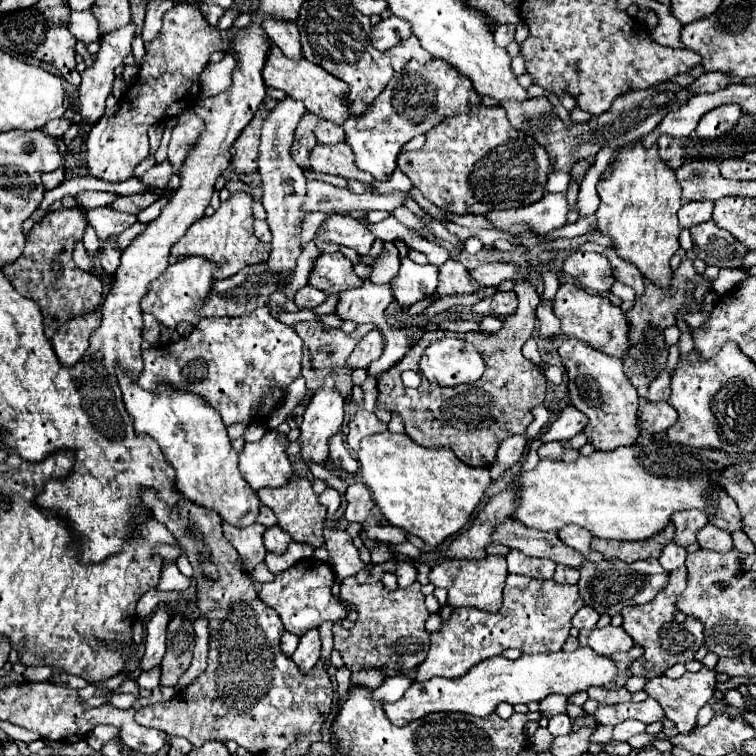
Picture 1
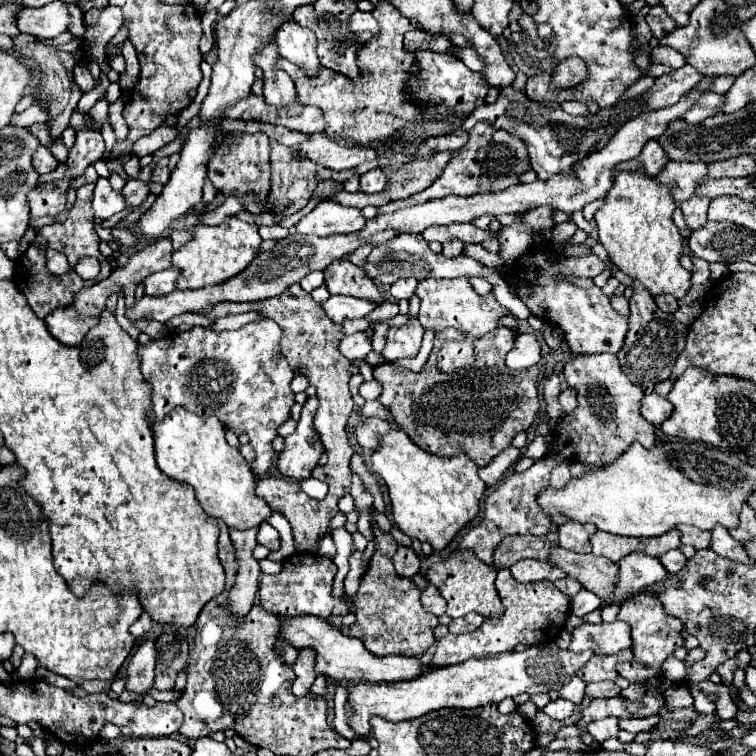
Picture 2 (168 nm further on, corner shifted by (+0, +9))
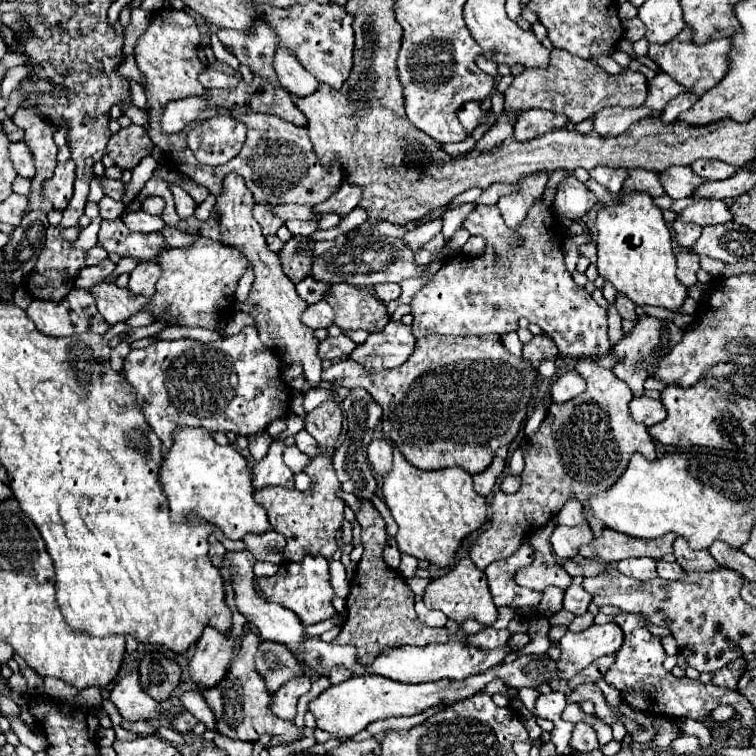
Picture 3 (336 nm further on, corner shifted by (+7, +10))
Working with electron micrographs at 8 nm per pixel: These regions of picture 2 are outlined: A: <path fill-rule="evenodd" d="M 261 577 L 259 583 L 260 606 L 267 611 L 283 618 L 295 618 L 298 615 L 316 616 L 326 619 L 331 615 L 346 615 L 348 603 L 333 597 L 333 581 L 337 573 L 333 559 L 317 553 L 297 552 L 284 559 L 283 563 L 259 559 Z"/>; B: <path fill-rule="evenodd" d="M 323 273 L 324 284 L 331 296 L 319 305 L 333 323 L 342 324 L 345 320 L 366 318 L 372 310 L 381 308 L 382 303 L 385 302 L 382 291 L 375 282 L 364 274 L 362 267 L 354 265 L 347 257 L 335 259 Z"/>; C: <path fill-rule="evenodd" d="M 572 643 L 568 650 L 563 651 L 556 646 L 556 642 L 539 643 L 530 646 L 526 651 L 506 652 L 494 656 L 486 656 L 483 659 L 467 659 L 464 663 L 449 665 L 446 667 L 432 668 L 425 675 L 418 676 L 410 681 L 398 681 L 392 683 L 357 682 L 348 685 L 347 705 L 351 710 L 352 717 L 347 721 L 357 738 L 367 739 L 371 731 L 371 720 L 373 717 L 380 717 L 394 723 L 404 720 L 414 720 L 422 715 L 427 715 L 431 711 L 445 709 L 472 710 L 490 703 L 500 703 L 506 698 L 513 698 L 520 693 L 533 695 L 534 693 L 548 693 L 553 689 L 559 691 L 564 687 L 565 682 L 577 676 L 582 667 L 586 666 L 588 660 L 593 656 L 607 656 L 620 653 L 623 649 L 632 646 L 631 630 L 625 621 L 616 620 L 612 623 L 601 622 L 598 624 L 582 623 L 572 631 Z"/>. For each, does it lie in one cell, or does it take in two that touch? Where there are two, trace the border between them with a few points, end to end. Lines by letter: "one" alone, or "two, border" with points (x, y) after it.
A: two, border (283, 563), (281, 570), (275, 574), (261, 574)
B: two, border (331, 295), (342, 294), (368, 299), (375, 307)
C: two, border (568, 650), (579, 652), (589, 649), (594, 655)

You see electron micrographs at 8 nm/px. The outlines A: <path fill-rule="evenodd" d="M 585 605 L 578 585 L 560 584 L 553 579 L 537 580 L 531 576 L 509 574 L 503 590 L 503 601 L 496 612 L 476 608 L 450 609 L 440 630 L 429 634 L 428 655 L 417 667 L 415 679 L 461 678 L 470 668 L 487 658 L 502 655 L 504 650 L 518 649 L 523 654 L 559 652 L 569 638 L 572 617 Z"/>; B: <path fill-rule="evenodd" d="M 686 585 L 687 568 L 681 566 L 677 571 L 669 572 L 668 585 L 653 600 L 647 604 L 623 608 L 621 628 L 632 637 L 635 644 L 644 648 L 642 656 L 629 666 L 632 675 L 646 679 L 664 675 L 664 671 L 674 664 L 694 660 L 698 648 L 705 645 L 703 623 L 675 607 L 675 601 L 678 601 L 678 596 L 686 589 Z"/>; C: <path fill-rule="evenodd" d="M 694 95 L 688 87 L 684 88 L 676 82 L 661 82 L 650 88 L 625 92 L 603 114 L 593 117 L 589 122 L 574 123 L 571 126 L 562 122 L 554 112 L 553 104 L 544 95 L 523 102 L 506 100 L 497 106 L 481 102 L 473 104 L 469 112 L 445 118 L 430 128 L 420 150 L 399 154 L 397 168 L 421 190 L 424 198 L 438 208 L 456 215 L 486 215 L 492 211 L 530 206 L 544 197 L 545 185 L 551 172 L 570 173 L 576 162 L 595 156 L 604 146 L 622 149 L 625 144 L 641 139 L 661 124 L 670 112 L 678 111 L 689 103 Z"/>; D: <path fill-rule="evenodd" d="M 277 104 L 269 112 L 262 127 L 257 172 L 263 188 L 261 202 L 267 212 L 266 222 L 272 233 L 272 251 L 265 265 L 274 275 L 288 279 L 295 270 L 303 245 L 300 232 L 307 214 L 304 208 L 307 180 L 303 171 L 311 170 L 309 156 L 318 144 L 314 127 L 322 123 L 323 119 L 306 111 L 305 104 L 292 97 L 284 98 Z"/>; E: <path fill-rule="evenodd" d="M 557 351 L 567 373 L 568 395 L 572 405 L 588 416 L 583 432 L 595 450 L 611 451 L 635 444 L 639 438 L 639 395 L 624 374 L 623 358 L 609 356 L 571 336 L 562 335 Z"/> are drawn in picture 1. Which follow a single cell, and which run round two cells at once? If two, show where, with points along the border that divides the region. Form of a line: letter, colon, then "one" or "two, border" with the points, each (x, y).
A: one
B: one
C: two, border (500, 103), (506, 118), (518, 130), (531, 135), (544, 148), (553, 170)
D: two, border (306, 111), (295, 127), (290, 146), (291, 158), (303, 170)
E: one

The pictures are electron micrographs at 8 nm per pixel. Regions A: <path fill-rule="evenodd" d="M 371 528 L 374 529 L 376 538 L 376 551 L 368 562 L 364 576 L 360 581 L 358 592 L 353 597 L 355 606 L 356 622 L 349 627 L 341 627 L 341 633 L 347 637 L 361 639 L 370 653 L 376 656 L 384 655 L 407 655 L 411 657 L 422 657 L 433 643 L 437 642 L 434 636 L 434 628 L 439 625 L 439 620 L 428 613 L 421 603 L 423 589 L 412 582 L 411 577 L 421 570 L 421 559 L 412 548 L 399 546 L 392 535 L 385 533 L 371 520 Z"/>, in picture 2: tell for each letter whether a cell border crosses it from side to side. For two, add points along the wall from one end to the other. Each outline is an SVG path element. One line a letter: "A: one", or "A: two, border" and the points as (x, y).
A: two, border (399, 546), (391, 559), (393, 568), (401, 576), (410, 578)

